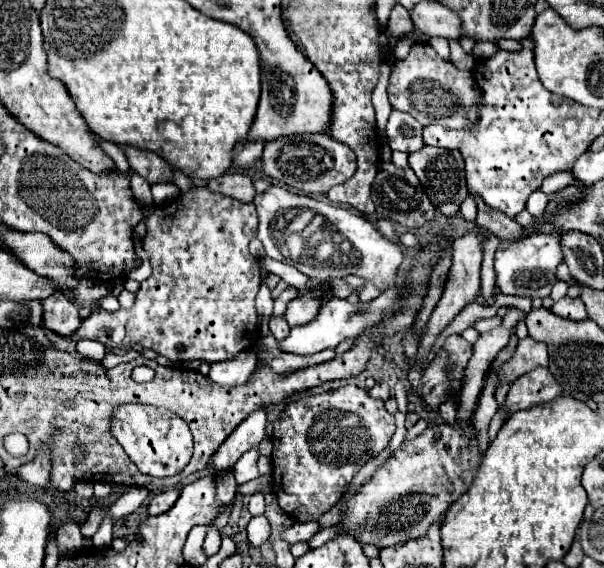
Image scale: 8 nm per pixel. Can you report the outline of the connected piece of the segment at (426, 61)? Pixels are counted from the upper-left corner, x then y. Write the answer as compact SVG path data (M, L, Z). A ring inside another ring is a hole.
M416 43L412 45L406 59L412 59L412 65L406 61L396 61L390 85L388 85L388 97L392 109L412 113L416 121L422 125L442 125L448 129L464 129L470 127L468 109L478 101L480 91L476 91L474 79L470 71L460 71L452 63L442 61L436 51L428 43Z

